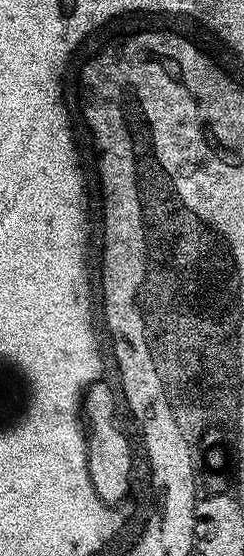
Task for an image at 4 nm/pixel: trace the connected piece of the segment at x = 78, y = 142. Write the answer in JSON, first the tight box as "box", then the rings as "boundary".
{"box":[57,38,125,426],"boundary":[[[80,38],[77,43],[73,44],[73,48],[69,48],[69,57],[66,58],[65,64],[61,64],[61,76],[57,76],[57,92],[61,92],[61,108],[65,108],[65,124],[69,124],[69,144],[73,144],[73,156],[77,156],[77,176],[81,176],[81,200],[85,200],[85,253],[83,254],[83,275],[85,275],[85,312],[89,312],[89,332],[93,336],[93,352],[97,352],[97,372],[93,372],[93,380],[89,380],[89,384],[85,384],[85,388],[77,388],[79,394],[79,410],[82,412],[84,423],[89,426],[95,426],[99,422],[113,422],[113,416],[101,416],[101,408],[109,408],[109,412],[117,412],[117,396],[121,396],[121,388],[125,388],[125,384],[117,384],[117,392],[113,392],[113,380],[121,380],[121,376],[125,376],[125,372],[121,372],[121,360],[117,360],[117,336],[113,336],[113,328],[109,328],[109,300],[105,300],[105,292],[109,292],[109,288],[105,288],[105,248],[109,248],[109,196],[105,196],[105,172],[101,172],[101,164],[105,164],[105,152],[101,152],[101,140],[97,140],[97,128],[93,128],[93,124],[89,124],[89,112],[85,112],[85,68],[89,68],[89,64],[81,66],[75,62],[75,58],[85,50],[85,42]]]}

